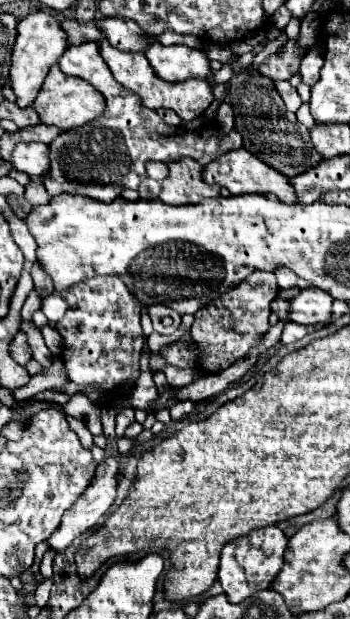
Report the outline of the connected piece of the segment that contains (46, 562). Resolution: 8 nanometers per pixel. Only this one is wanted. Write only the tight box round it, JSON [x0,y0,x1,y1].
[40,550,57,579]

